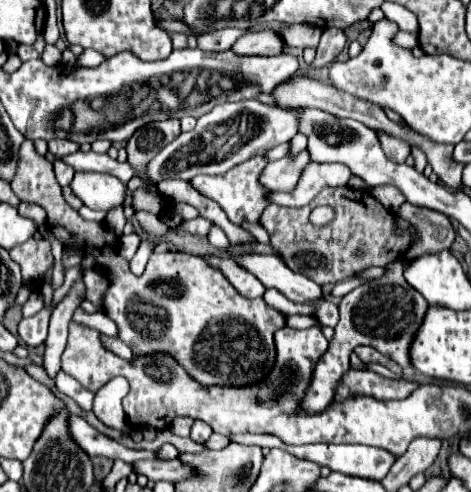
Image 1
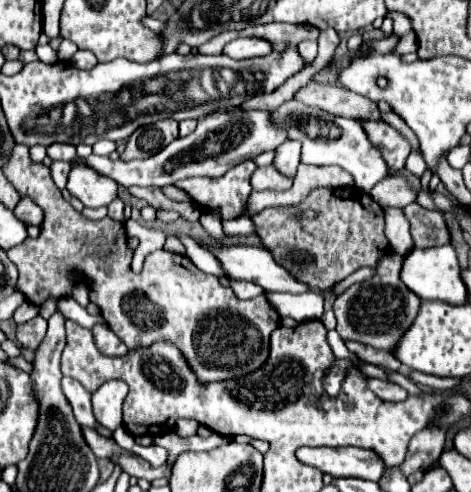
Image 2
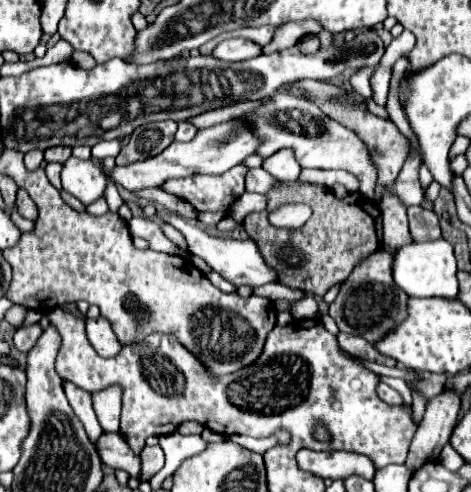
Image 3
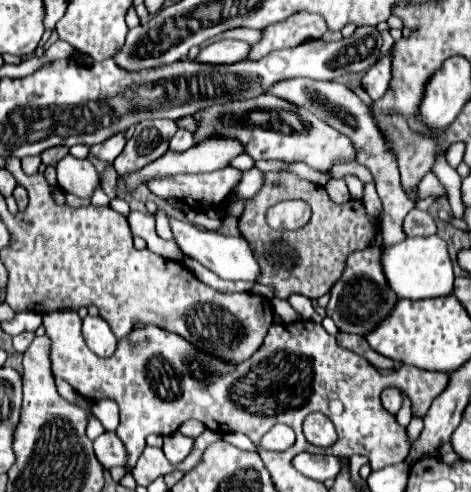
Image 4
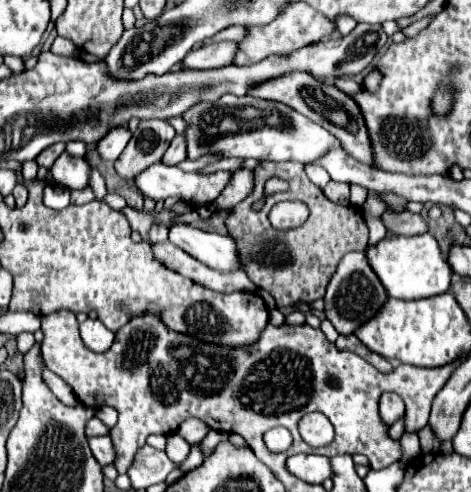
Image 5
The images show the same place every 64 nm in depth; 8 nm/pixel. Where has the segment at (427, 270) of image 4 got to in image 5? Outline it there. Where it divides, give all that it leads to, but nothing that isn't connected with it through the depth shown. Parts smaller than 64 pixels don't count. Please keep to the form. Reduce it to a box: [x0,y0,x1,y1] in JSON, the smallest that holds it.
[366,234,452,300]

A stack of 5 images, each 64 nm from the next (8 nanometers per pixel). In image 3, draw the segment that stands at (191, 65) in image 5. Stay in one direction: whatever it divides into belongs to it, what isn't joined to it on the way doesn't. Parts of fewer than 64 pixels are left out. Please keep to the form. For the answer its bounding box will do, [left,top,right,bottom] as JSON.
[210,38,260,62]

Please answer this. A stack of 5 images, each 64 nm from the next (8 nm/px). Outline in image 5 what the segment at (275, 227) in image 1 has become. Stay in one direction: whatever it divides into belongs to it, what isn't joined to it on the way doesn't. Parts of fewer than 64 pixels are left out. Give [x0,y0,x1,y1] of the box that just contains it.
[226,162,368,308]

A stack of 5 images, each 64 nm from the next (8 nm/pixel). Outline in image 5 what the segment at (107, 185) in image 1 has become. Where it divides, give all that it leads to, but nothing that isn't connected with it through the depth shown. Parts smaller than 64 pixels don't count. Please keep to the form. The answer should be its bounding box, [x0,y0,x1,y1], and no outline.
[50,152,90,190]

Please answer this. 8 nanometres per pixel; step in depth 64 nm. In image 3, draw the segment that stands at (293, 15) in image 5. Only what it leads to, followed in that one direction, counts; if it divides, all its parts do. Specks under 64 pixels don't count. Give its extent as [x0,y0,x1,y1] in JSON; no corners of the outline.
[262,20,322,54]

